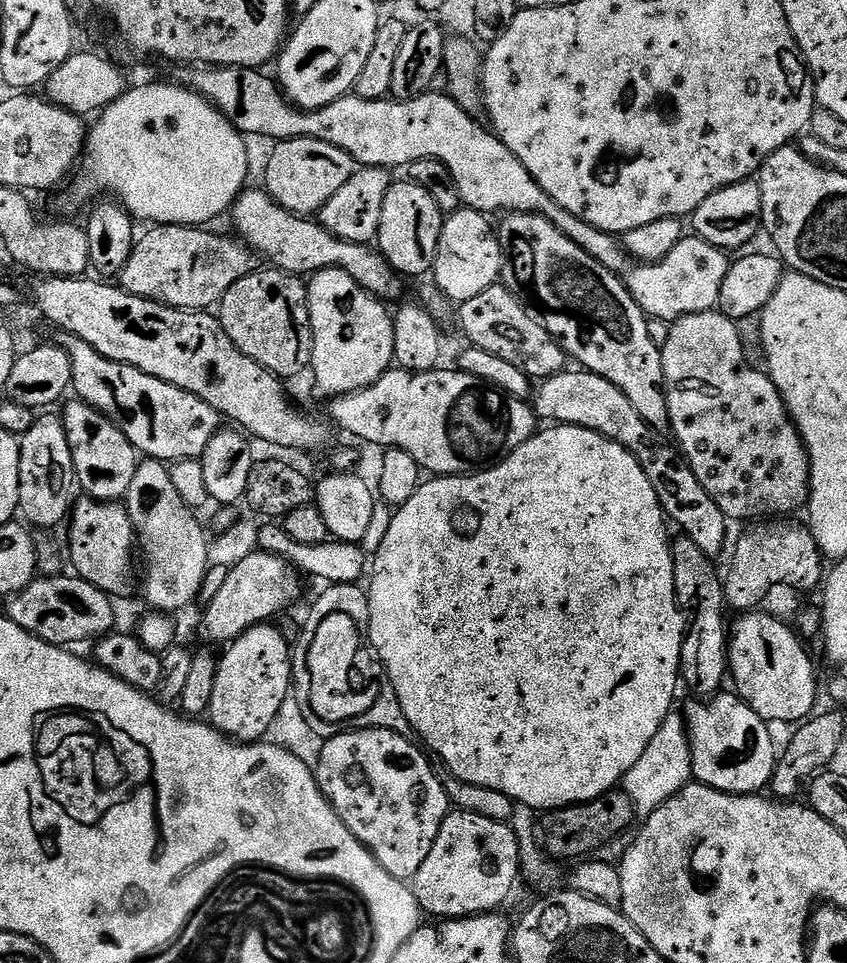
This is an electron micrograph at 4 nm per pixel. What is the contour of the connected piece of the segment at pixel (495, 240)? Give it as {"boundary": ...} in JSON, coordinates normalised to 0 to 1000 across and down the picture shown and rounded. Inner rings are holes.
{"boundary":[[[543,215],[525,227],[524,238],[517,251],[512,288],[515,295],[537,314],[564,309],[574,301],[587,298],[589,289],[597,278],[595,256],[583,233],[569,220],[557,216]]]}

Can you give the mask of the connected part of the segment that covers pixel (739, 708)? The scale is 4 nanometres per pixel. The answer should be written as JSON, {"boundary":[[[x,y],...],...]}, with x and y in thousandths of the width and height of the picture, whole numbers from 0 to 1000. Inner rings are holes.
{"boundary":[[[847,721],[835,729],[817,729],[805,744],[812,759],[817,804],[825,813],[864,827],[897,825],[910,815],[919,777],[911,774],[908,753],[869,721]]]}

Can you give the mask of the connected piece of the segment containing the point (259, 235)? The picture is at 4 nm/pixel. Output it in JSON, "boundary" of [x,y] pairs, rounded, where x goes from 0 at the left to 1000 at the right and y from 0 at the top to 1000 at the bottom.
{"boundary":[[[315,198],[285,199],[282,208],[273,217],[272,225],[279,232],[282,248],[301,260],[318,275],[332,282],[372,285],[386,278],[403,278],[440,305],[450,305],[463,295],[465,283],[457,270],[443,256],[400,249],[386,241],[372,227],[351,224],[326,211]]]}

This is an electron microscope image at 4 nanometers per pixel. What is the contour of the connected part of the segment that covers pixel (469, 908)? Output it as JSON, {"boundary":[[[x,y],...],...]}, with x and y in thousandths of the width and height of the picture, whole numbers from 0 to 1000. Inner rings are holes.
{"boundary":[[[534,841],[522,854],[503,895],[486,910],[484,921],[497,944],[515,951],[510,953],[566,951],[584,948],[614,909],[612,870],[596,853]]]}

